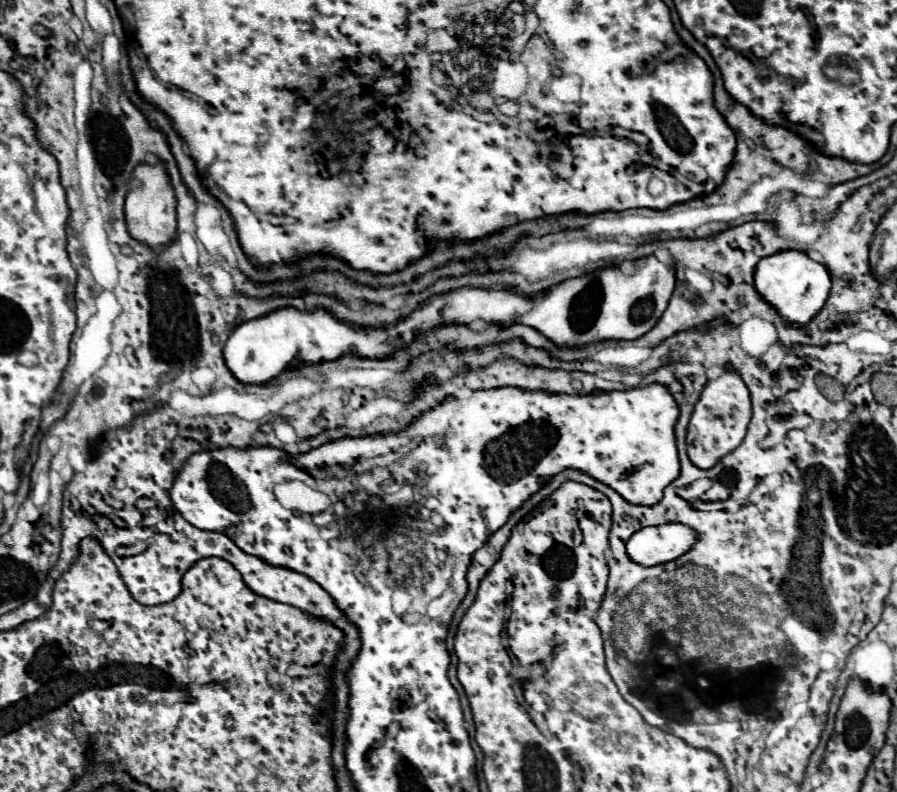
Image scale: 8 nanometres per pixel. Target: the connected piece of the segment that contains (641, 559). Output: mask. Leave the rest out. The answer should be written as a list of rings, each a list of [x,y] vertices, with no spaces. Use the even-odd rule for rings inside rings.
[[[670,522],[638,530],[626,544],[628,556],[644,566],[666,564],[686,554],[698,542],[696,530],[686,524]]]

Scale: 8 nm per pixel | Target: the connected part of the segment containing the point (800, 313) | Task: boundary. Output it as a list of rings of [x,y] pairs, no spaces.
[[[786,250],[762,258],[754,272],[754,288],[764,302],[768,302],[790,328],[804,328],[824,306],[830,292],[828,270],[814,262],[806,252]]]

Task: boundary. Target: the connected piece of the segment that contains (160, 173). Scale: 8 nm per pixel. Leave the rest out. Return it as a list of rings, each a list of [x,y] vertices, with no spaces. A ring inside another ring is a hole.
[[[160,162],[140,164],[134,170],[134,176],[142,180],[142,188],[132,190],[126,196],[124,214],[126,214],[126,224],[128,224],[130,236],[134,240],[138,240],[140,244],[146,244],[150,248],[172,244],[178,236],[178,230],[176,230],[176,200],[174,200],[172,188],[168,184],[168,176],[166,176],[164,166]]]

